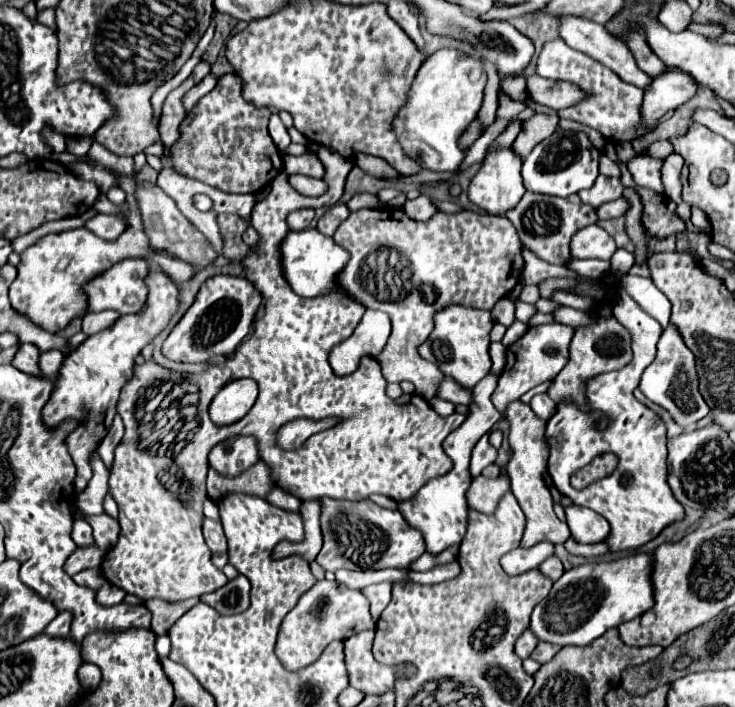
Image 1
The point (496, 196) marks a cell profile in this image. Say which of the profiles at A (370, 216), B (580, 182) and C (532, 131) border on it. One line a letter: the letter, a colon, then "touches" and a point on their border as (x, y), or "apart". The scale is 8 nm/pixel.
A: touches (489, 213)
B: touches (522, 177)
C: touches (516, 154)

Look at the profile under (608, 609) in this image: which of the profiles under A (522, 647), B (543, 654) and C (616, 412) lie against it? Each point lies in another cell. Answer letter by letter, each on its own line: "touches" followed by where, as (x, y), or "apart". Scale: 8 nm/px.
A: touches (533, 634)
B: touches (550, 643)
C: touches (628, 553)

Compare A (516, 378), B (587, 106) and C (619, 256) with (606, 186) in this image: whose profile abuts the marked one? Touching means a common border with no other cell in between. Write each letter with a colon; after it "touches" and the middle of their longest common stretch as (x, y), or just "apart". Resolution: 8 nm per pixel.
A: apart
B: apart
C: apart

